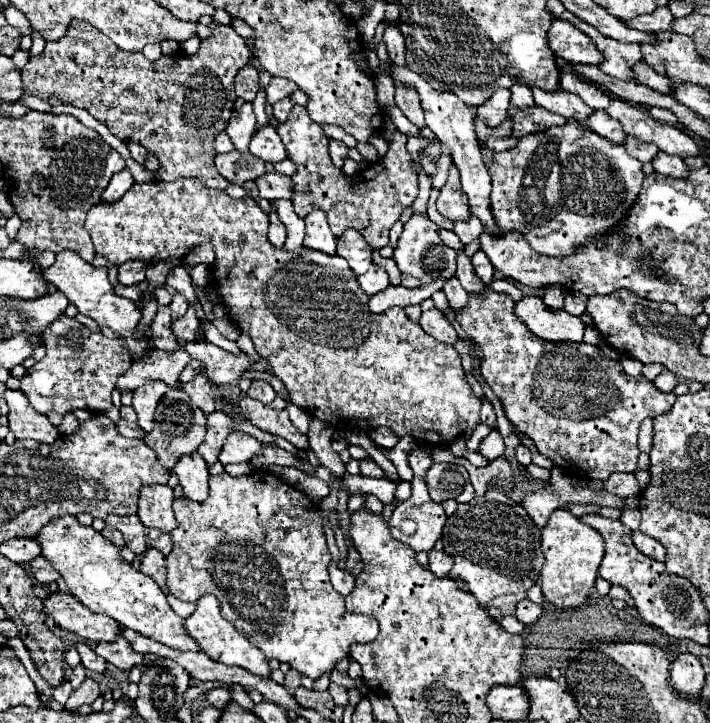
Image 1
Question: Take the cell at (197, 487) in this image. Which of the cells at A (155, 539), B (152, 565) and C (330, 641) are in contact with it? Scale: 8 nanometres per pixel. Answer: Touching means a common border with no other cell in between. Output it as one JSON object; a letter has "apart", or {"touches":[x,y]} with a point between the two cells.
{"A":"apart","B":"apart","C":{"touches":[205,498]}}

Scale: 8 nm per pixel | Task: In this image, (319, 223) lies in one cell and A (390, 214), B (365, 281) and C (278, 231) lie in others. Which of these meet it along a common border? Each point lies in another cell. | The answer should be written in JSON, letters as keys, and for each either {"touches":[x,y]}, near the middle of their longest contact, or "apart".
{"A":{"touches":[327,219]},"B":"apart","C":"apart"}

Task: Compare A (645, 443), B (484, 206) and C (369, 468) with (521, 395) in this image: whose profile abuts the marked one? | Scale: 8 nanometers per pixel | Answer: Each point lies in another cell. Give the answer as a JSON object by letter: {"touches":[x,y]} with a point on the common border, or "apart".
{"A":{"touches":[637,433]},"B":"apart","C":"apart"}

